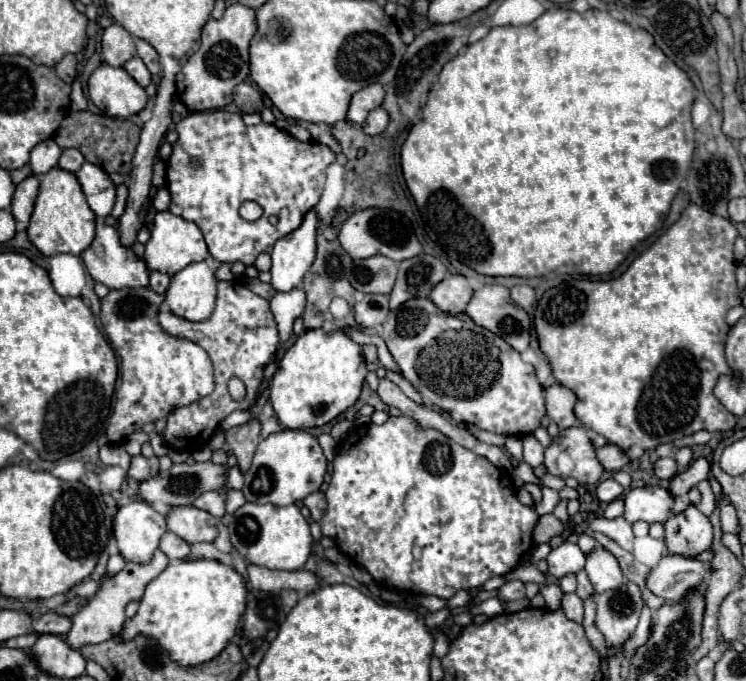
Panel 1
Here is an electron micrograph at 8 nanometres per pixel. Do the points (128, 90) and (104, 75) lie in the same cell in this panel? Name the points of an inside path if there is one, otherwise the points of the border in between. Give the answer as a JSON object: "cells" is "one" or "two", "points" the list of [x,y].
{"cells":"one","points":[[112,83]]}

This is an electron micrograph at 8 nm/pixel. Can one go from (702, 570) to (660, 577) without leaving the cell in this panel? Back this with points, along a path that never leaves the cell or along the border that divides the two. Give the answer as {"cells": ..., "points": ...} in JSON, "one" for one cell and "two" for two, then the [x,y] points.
{"cells":"one","points":[[684,566]]}

